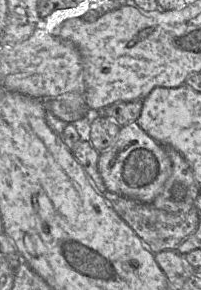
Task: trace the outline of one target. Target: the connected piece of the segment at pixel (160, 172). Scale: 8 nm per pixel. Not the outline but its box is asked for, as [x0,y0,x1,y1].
[98,122,172,203]

